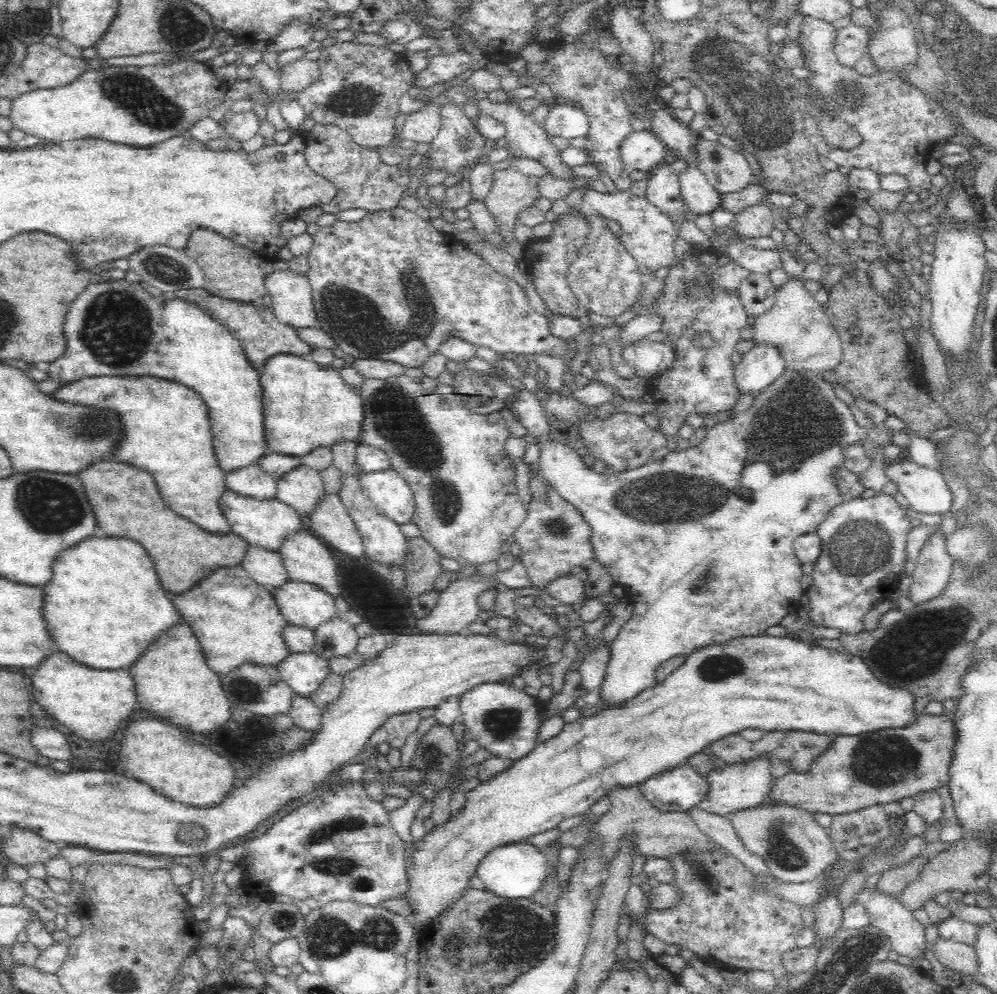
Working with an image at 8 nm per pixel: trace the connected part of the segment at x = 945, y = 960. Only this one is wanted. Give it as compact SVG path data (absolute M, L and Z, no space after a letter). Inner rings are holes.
M939 936L935 940L935 950L936 950L936 959L942 963L942 965L946 966L946 968L950 968L954 973L960 973L962 976L976 976L980 962L978 961L978 956L976 953L976 949L974 947L970 947L970 945L965 945L962 943L957 943L952 940L946 940L940 938Z

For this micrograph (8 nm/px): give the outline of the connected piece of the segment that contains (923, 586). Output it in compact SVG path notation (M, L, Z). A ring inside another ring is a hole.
M940 534L932 537L917 556L913 583L908 591L908 600L914 606L934 601L951 581L953 559L944 551L945 539Z

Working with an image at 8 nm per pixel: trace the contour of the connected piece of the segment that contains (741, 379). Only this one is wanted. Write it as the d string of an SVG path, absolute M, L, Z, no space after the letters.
M756 343L752 346L752 350L748 350L746 354L743 354L741 362L735 365L735 377L736 384L740 387L740 390L754 390L756 393L758 390L772 384L776 380L777 376L782 374L782 371L786 367L786 361L780 353L780 349L774 346L772 343Z

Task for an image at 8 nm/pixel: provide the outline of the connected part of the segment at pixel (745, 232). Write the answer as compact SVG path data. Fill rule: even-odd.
M766 205L752 206L736 215L732 228L739 237L746 239L770 237L773 216Z

